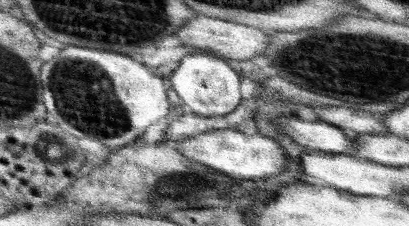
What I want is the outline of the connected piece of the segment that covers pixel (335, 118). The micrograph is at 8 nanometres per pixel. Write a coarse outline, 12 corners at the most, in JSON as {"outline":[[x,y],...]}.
{"outline":[[318,108],[316,119],[354,134],[389,134],[378,113]]}

